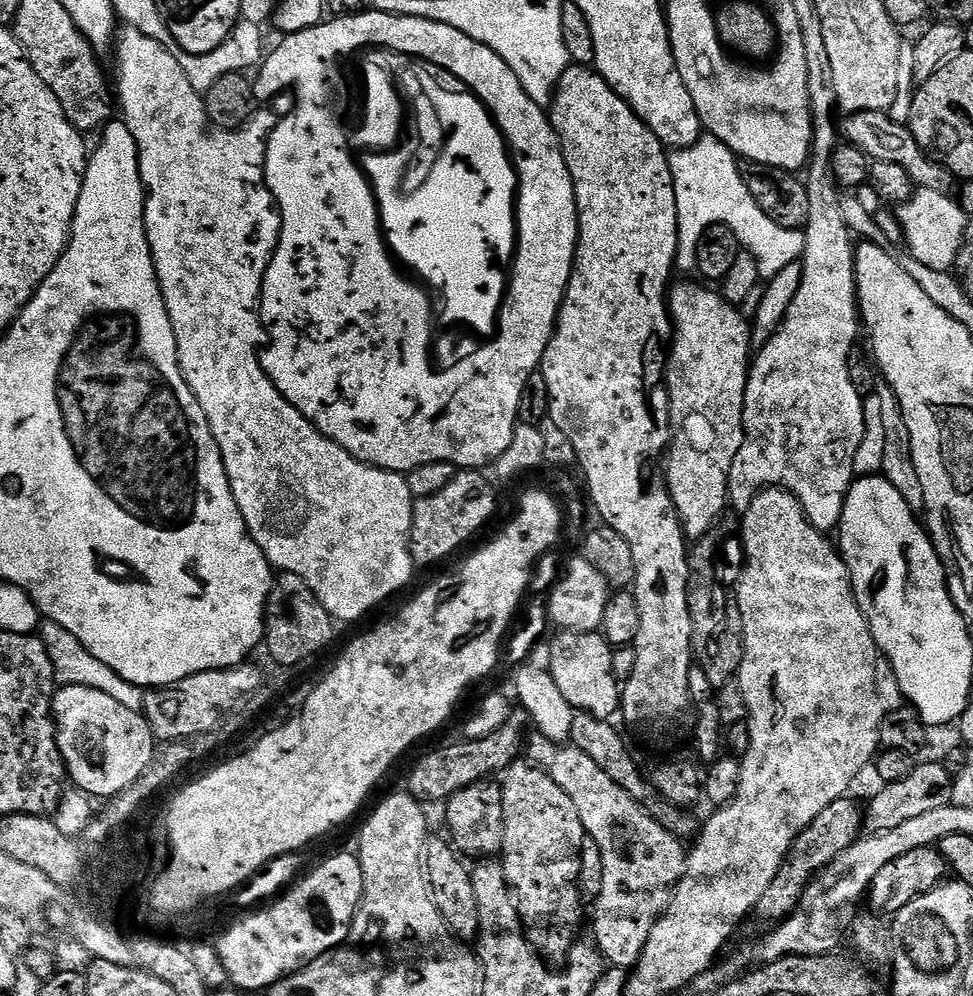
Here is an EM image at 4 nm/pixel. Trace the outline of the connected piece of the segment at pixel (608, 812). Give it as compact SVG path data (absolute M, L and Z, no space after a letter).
M532 734L526 740L526 756L537 768L544 769L550 778L554 778L554 782L558 782L566 794L570 794L570 802L574 802L578 809L578 818L582 818L586 835L594 838L594 842L598 842L598 850L602 850L602 894L598 894L593 907L596 909L590 912L596 947L611 967L625 970L635 968L640 963L650 930L667 912L673 891L684 876L686 848L645 810L643 804L630 798L630 794L626 794L626 790L622 790L622 786L618 786L610 774L602 771L598 762L582 754L582 750L574 746L561 746L545 736Z

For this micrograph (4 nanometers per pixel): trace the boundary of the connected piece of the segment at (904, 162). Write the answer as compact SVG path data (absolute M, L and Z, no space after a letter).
M854 112L845 115L842 120L842 136L847 143L863 150L868 155L869 161L898 162L898 166L902 166L902 170L910 174L912 183L917 189L925 188L945 193L953 191L952 169L946 167L937 157L929 154L916 141L912 129L907 124L894 122L888 112Z

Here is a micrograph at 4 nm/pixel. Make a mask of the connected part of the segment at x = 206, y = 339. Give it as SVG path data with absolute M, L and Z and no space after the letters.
M125 27L115 41L115 52L116 60L120 63L120 77L114 80L114 88L118 93L118 108L119 111L120 108L124 111L122 119L130 134L134 134L134 142L138 146L140 177L146 193L144 229L150 242L162 298L166 302L166 310L174 326L178 362L194 398L198 398L198 406L202 406L202 414L206 414L206 422L210 422L210 430L218 442L222 462L226 466L226 478L230 482L234 502L238 502L238 510L242 510L242 518L246 522L248 533L254 538L254 542L258 542L258 546L266 554L273 569L298 574L298 578L302 578L306 586L314 590L318 602L322 602L322 606L330 613L333 621L360 620L371 608L378 607L383 600L388 600L395 592L402 591L412 580L414 561L412 552L408 549L408 539L412 529L414 497L410 494L407 479L401 473L388 472L384 468L363 464L361 460L354 459L350 453L342 450L342 446L326 438L280 393L278 386L274 386L272 379L264 372L262 356L258 351L266 340L264 321L260 318L260 291L264 289L266 270L271 267L268 262L269 253L276 252L280 246L280 211L272 197L272 190L264 192L264 184L260 184L260 160L266 158L268 138L278 122L273 115L257 111L243 128L225 130L215 127L208 123L203 95L196 92L194 86L190 86L182 66L178 66L178 58L174 58L174 54L170 54L161 44L154 42L154 38L146 38L146 34Z

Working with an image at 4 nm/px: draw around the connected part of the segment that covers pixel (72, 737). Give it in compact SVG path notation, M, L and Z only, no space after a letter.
M90 686L57 687L52 698L52 719L56 722L56 741L71 783L92 798L109 798L126 789L150 766L158 751L144 715Z

